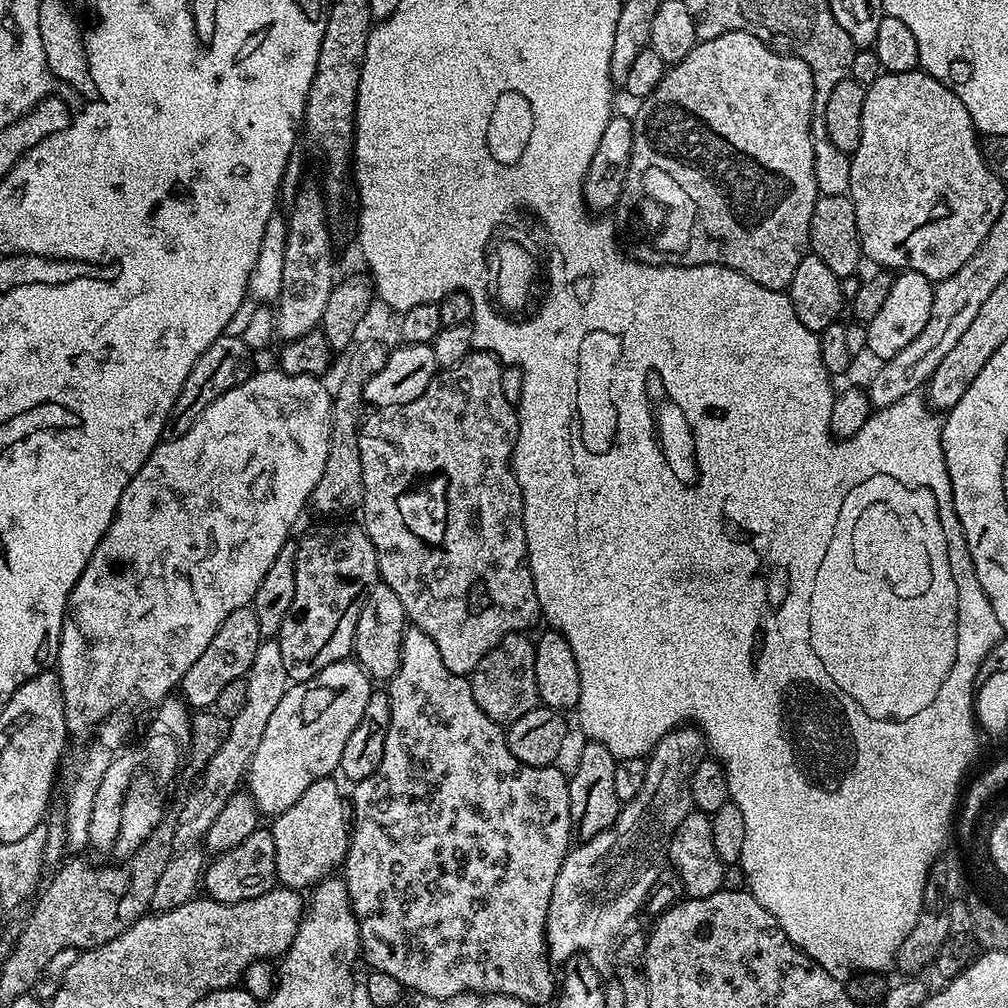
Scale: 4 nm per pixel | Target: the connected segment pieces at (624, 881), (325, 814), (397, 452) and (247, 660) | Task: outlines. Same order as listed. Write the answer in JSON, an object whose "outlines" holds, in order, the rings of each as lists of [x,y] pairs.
{"outlines":[[[[681,726],[665,734],[647,757],[646,782],[642,790],[638,790],[638,794],[621,807],[612,827],[602,830],[602,834],[594,838],[577,843],[577,848],[576,845],[569,847],[562,870],[558,870],[554,894],[550,894],[550,910],[546,914],[544,935],[548,938],[548,954],[553,961],[568,962],[581,954],[588,954],[584,952],[591,948],[600,948],[608,943],[611,945],[629,927],[628,919],[643,909],[644,901],[656,885],[656,879],[666,871],[668,847],[674,830],[678,830],[678,822],[693,811],[690,778],[705,756],[706,737],[699,727]]],[[[329,778],[314,782],[314,786],[310,786],[310,790],[290,806],[290,810],[278,814],[271,821],[276,879],[283,887],[311,889],[331,877],[348,856],[348,847],[352,844],[352,813],[345,793],[344,796],[340,793],[334,781]]],[[[473,350],[462,363],[454,365],[453,368],[437,371],[426,390],[412,402],[393,408],[377,408],[369,411],[360,421],[358,450],[361,454],[364,483],[362,527],[370,542],[376,547],[376,561],[380,567],[379,579],[386,586],[390,586],[394,594],[398,594],[405,617],[415,627],[430,634],[430,638],[434,638],[438,654],[442,654],[442,662],[446,662],[446,670],[459,676],[471,674],[478,666],[478,662],[482,662],[485,654],[494,646],[498,646],[501,638],[509,636],[511,632],[524,632],[535,620],[541,619],[538,594],[534,590],[534,578],[528,565],[522,490],[518,486],[518,478],[512,472],[512,451],[518,438],[520,417],[513,401],[511,404],[507,394],[504,393],[503,370],[505,371],[501,361],[491,352]]],[[[251,606],[234,610],[234,614],[230,614],[230,618],[222,622],[222,626],[218,626],[218,634],[210,638],[210,646],[202,650],[201,656],[194,661],[194,666],[190,666],[190,670],[186,670],[186,674],[181,678],[178,692],[185,705],[192,710],[211,709],[216,703],[219,692],[229,682],[247,677],[254,662],[254,654],[258,654],[261,639],[258,614],[254,614]]]]}

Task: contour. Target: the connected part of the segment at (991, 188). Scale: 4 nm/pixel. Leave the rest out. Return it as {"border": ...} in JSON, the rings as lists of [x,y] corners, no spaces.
{"border":[[[923,70],[884,72],[873,84],[867,85],[862,102],[862,142],[858,150],[851,153],[852,165],[850,166],[850,195],[854,202],[854,214],[858,222],[861,253],[867,259],[869,256],[874,263],[881,264],[884,267],[881,269],[896,268],[895,270],[917,272],[933,282],[950,278],[950,274],[962,270],[962,266],[966,266],[974,250],[982,246],[986,234],[990,234],[990,226],[998,222],[998,214],[1006,202],[1006,196],[1004,196],[1006,184],[991,172],[981,152],[981,145],[981,137],[977,133],[966,106],[962,106],[962,102],[949,88],[942,86],[942,82],[938,82],[927,72]]]}

